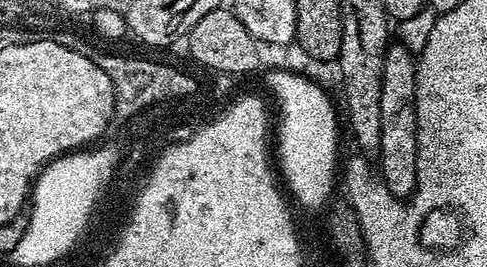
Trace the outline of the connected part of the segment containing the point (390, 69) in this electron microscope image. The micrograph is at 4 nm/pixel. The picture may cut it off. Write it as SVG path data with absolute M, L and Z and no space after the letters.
M390 44L384 56L380 89L380 144L376 160L382 182L397 198L407 199L414 193L418 159L418 117L416 116L416 58L406 46Z

